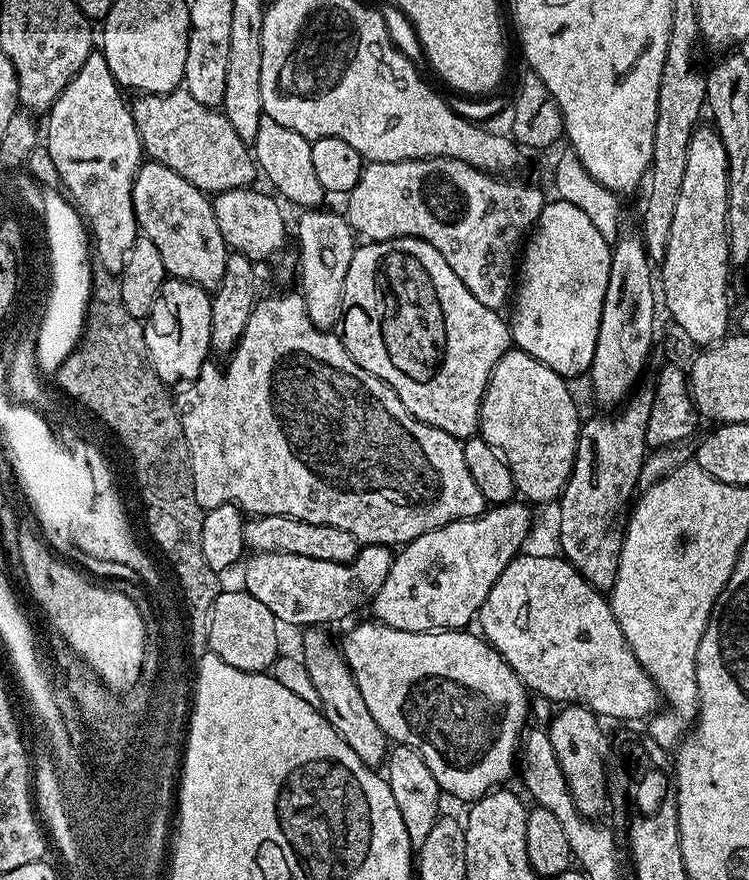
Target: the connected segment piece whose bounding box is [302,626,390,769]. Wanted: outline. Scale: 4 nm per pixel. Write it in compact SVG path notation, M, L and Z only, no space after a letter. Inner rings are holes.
M308 626L303 629L304 632L304 653L302 659L306 670L310 674L310 682L314 682L314 690L318 690L318 705L321 712L338 730L342 742L366 762L368 768L379 769L385 763L386 757L390 751L390 741L388 736L374 722L374 714L370 714L370 709L366 707L365 700L358 690L358 682L354 682L354 674L350 666L344 661L344 653L336 644L327 636L325 629L320 626Z

